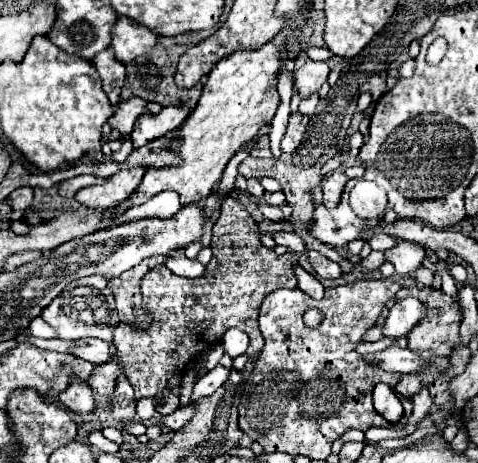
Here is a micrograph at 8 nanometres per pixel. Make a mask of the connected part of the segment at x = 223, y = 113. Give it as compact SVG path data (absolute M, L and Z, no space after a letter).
M277 34L269 44L259 50L243 50L223 58L203 86L203 94L195 106L195 110L187 116L181 128L175 130L173 140L179 144L171 144L171 152L181 158L181 164L173 164L167 168L147 168L137 190L121 204L105 208L105 214L123 214L129 208L147 202L151 196L173 190L179 194L181 206L195 204L205 200L209 194L217 190L217 182L221 180L225 164L231 156L247 142L251 142L257 132L269 124L275 116L279 94L277 94L277 72L281 62L285 60L285 34Z

